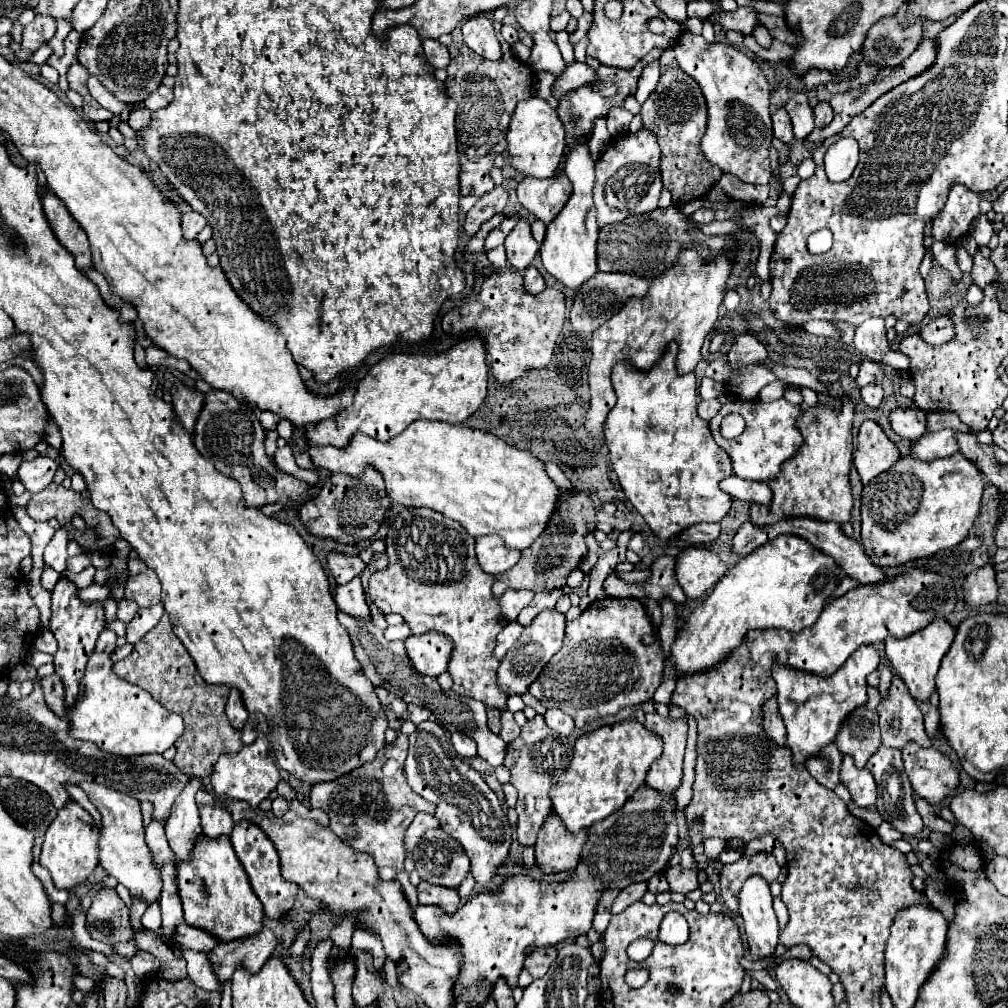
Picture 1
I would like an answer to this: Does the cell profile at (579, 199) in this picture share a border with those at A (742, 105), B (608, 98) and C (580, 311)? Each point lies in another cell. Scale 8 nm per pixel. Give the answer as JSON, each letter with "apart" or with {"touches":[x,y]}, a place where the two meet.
{"A":"apart","B":{"touches":[570,153]},"C":{"touches":[587,280]}}

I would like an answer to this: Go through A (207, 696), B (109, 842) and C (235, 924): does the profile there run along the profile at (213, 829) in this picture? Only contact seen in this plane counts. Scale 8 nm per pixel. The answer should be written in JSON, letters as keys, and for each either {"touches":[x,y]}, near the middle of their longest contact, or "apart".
{"A":"apart","B":"apart","C":{"touches":[212,839]}}

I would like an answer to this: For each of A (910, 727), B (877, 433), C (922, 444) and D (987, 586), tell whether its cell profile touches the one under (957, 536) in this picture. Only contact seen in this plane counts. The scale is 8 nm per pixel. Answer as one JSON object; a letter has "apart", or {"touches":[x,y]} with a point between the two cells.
{"A":"apart","B":{"touches":[885,471]},"C":{"touches":[934,458]},"D":"apart"}

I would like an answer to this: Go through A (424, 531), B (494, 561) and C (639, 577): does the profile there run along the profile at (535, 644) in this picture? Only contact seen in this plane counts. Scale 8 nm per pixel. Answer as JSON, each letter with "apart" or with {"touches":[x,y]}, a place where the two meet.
{"A":{"touches":[497,679]},"B":"apart","C":"apart"}

